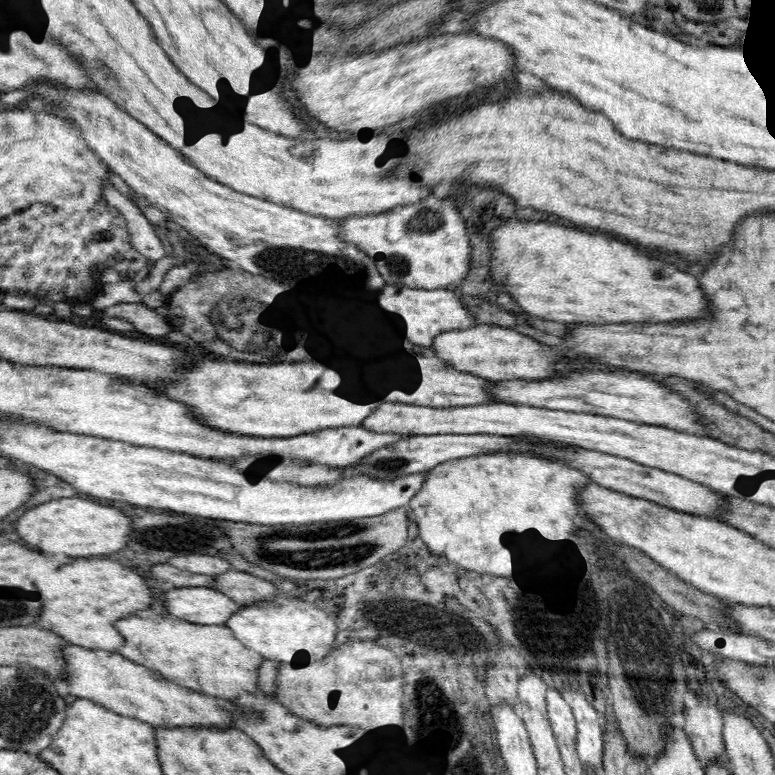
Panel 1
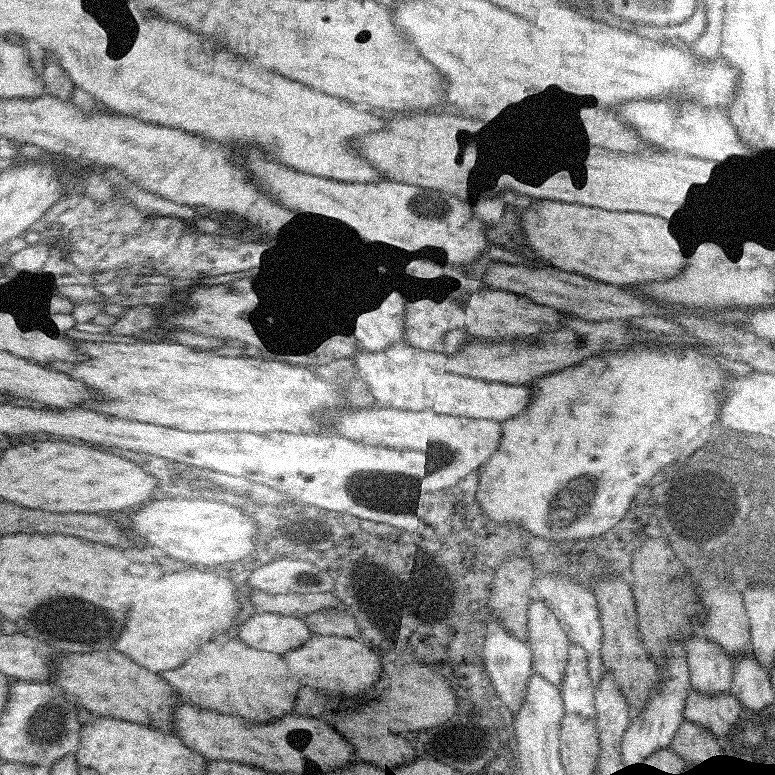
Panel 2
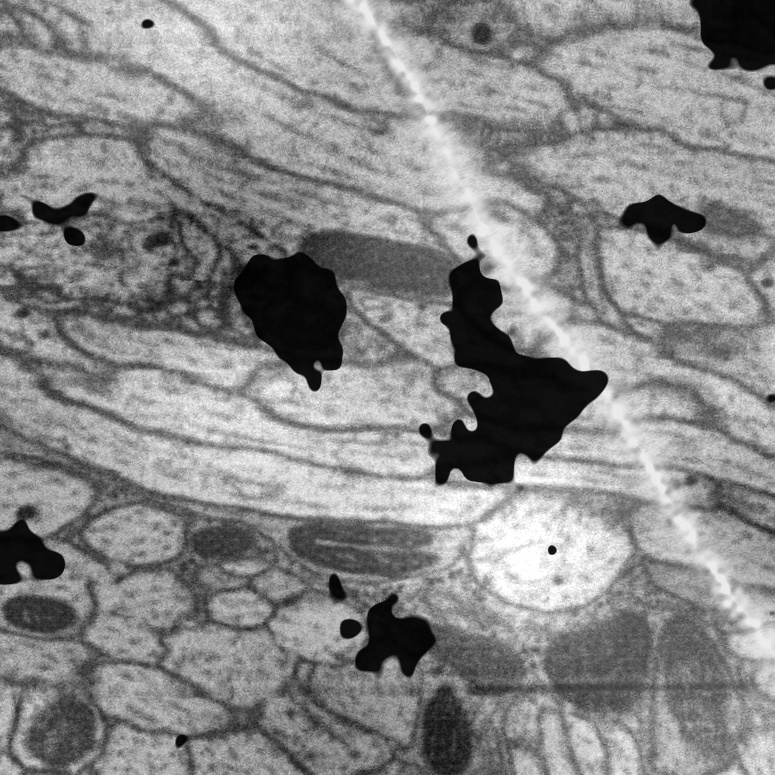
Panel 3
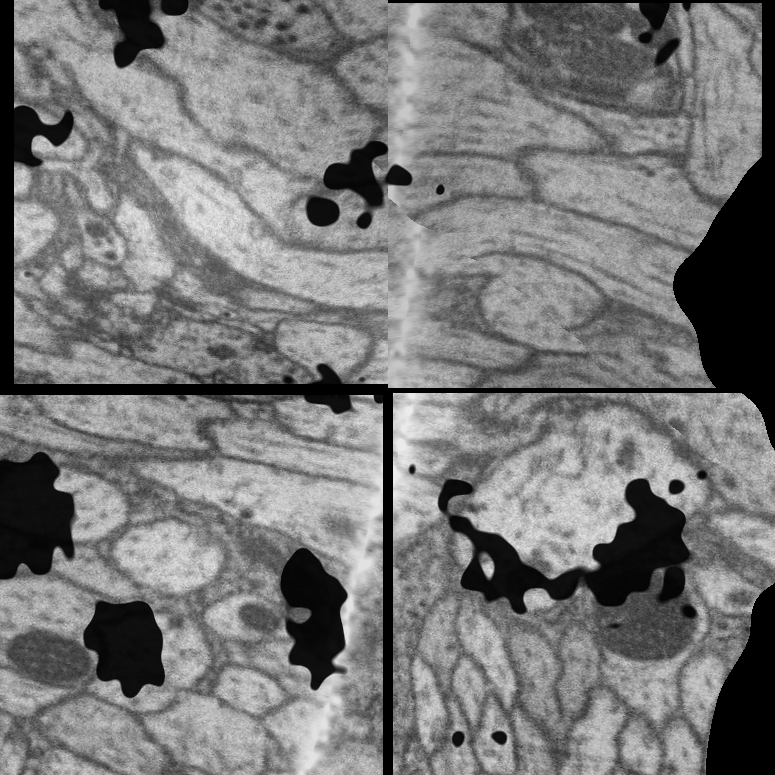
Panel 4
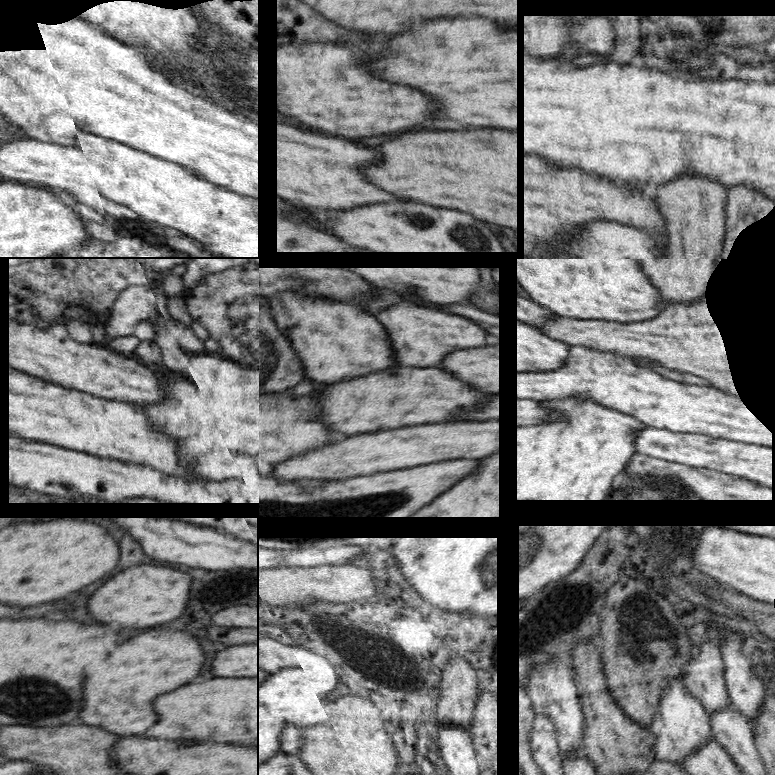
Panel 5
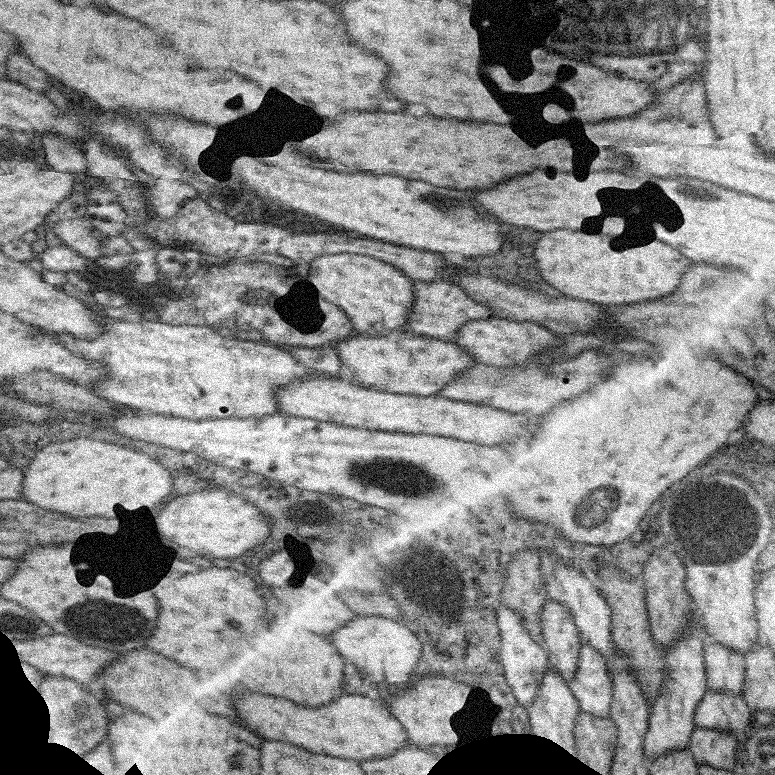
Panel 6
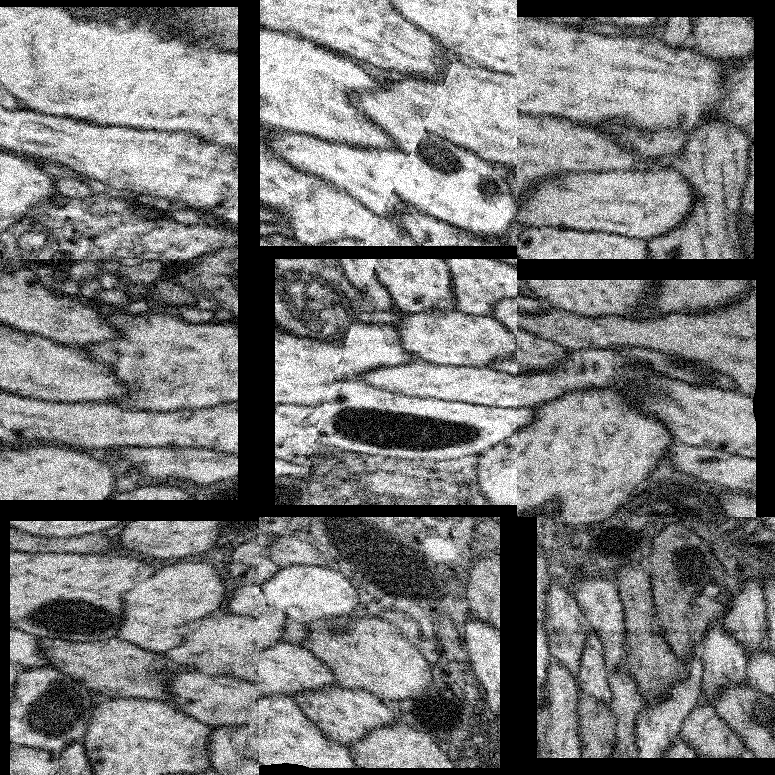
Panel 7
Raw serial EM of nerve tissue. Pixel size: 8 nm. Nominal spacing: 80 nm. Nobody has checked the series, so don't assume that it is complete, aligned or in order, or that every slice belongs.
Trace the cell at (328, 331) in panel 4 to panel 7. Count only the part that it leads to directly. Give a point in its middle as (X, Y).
(413, 276)

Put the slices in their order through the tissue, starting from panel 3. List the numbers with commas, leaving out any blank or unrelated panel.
3, 1, 5, 7, 2, 6, 4

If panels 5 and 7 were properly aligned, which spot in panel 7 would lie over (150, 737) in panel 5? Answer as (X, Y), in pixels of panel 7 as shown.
(166, 657)

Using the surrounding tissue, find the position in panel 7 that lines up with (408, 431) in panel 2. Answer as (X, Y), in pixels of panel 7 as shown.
(426, 380)

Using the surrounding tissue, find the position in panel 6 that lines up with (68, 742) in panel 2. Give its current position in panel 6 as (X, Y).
(99, 737)

